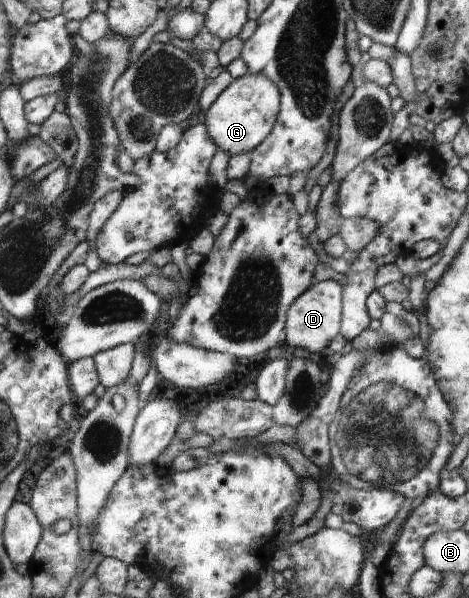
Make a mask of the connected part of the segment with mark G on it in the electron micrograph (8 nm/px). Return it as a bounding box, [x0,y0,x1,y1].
[204,71,281,156]

